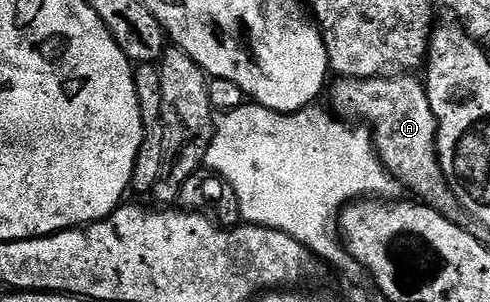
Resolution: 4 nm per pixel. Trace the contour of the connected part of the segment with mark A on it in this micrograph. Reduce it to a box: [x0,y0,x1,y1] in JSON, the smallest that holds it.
[331,76,469,226]

